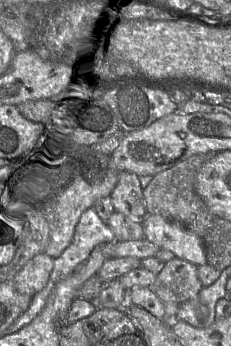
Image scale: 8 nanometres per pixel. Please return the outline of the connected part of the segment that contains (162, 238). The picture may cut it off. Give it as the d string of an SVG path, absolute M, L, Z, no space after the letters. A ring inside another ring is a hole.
M147 214L142 221L144 238L160 249L171 251L177 258L189 261L197 266L207 264L203 242L194 232L176 221L157 214Z

